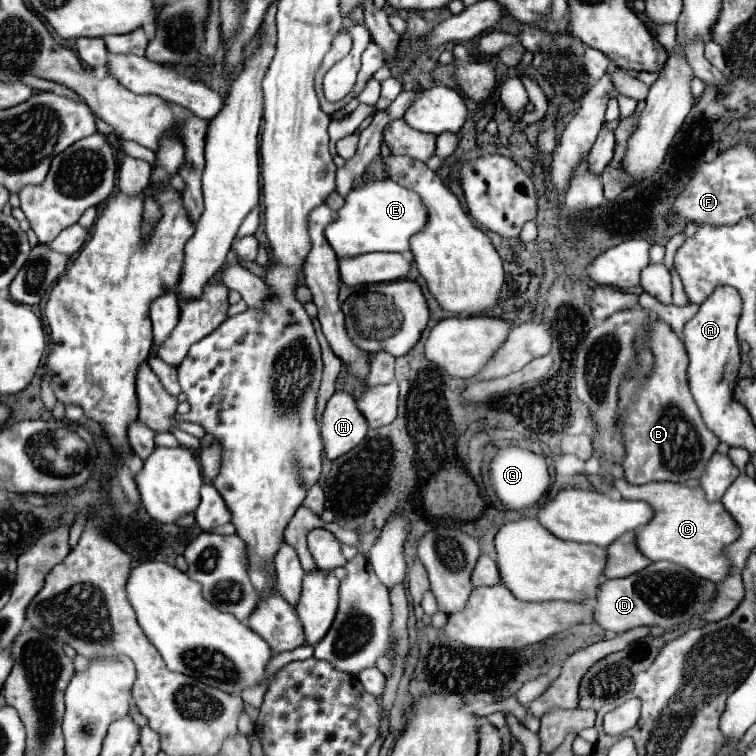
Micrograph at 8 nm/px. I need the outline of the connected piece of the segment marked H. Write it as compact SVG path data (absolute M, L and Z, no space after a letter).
M336 391L326 403L320 429L324 453L334 461L366 439L368 423L356 407L356 399L346 391Z

